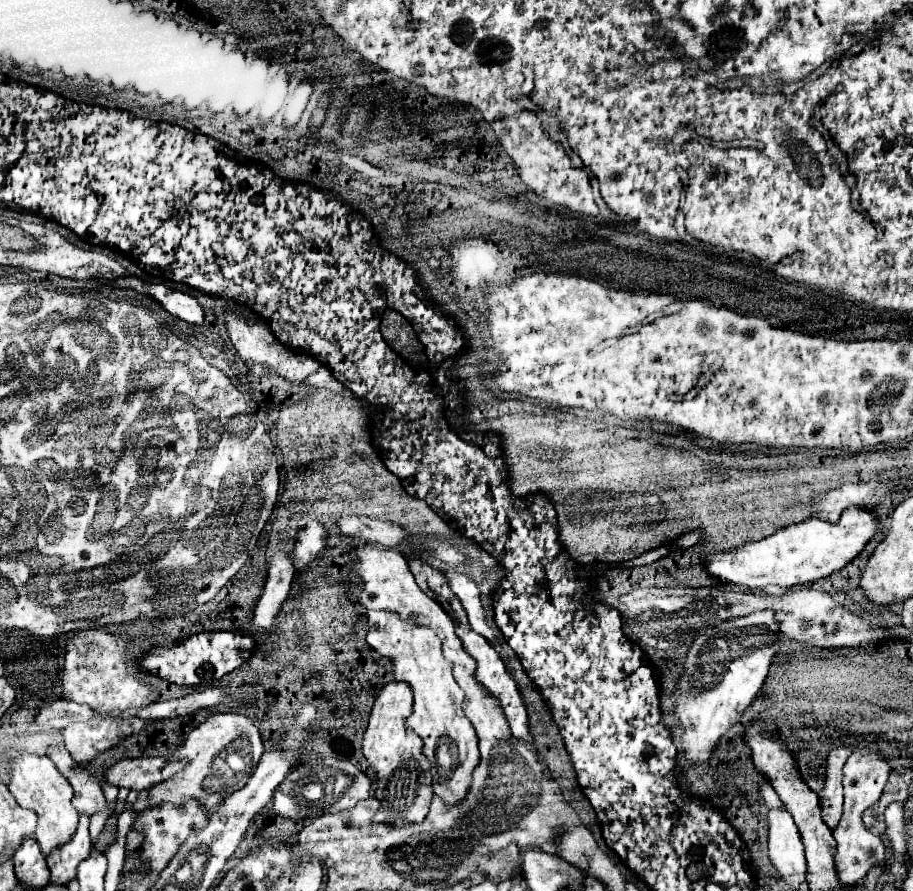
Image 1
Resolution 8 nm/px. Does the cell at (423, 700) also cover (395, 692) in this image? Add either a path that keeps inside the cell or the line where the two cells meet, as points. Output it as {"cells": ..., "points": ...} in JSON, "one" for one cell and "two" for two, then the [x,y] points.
{"cells":"two","points":[[394,679],[406,682],[412,688],[413,711],[408,719],[406,719],[406,727],[413,729],[422,738],[422,753],[430,760],[432,780]]}

